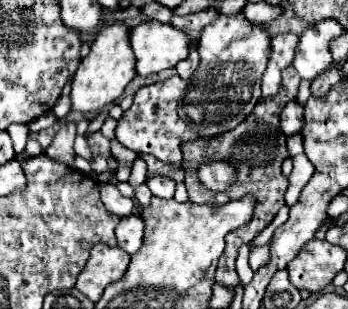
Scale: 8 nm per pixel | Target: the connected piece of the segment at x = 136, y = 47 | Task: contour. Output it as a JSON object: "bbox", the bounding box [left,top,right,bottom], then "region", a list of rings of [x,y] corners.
{"bbox":[130,21,190,77],"region":[[[144,21],[130,27],[130,47],[136,55],[136,73],[148,77],[176,67],[180,59],[186,59],[190,39],[172,25]]]}

